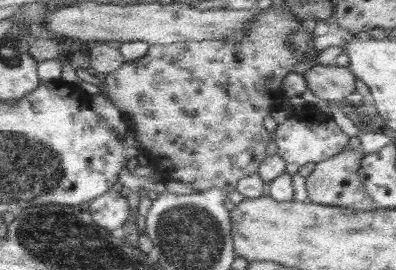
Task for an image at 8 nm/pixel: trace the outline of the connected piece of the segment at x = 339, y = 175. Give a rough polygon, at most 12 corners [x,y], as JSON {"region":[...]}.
{"region":[[346,147],[315,163],[307,201],[374,210],[358,180],[364,153]]}

